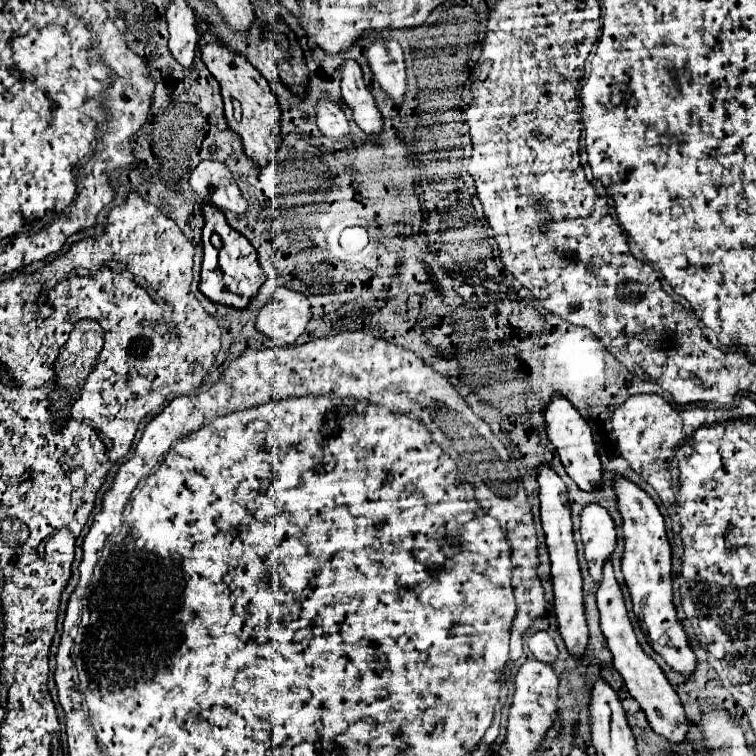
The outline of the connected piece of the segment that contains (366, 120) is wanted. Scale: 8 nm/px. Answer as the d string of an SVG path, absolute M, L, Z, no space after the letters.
M345 61L341 65L341 97L353 111L355 123L365 133L379 133L383 129L381 113L375 107L373 95L363 83L363 73L357 61Z

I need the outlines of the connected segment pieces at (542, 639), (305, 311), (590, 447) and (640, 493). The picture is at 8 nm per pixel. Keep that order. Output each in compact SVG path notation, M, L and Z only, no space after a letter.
M547 631L529 633L527 635L527 645L529 645L531 653L535 655L535 659L539 659L543 663L553 663L555 655L559 653L557 647L555 647L555 641L551 639L551 635Z
M279 285L273 299L259 309L255 327L267 337L291 345L305 331L309 319L311 305L305 295Z
M553 395L547 401L543 413L545 413L547 437L555 445L567 475L583 491L591 491L591 489L599 487L599 483L601 483L601 463L599 463L597 447L595 447L595 441L593 441L593 435L591 435L591 427L587 425L587 421L579 415L579 411L563 395Z
M615 473L613 489L617 495L617 509L623 519L621 529L625 539L621 571L633 599L635 617L645 631L651 647L665 659L665 663L675 671L689 675L695 669L695 655L689 649L687 635L679 619L675 617L675 607L671 603L671 547L665 533L665 519L649 493L627 477Z

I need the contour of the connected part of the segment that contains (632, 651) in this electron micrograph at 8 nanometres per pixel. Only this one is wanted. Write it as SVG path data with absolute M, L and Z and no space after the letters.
M609 561L603 565L603 579L597 585L597 609L599 609L599 615L601 615L601 631L607 639L609 651L613 655L613 665L621 673L631 697L645 711L649 725L653 727L655 733L663 735L667 741L675 741L675 743L683 741L685 733L687 733L687 723L685 723L685 711L683 711L683 705L679 701L679 695L675 693L675 689L667 681L661 667L655 663L655 659L651 659L641 649L641 645L635 637L633 625L629 621L627 607L625 607L625 601L623 601L619 583L613 575L613 567L611 567Z

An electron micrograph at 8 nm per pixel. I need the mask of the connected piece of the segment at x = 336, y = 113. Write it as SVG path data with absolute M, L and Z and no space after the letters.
M319 99L315 105L317 111L317 127L319 131L335 141L345 141L349 135L349 125L347 125L347 115L343 113L341 107L337 107L329 99Z

